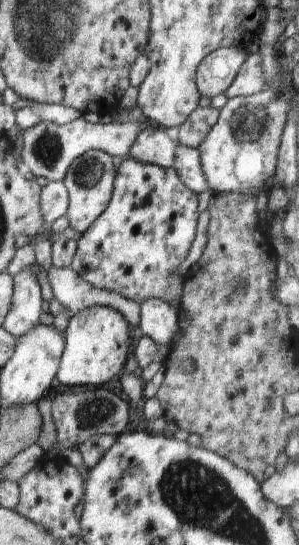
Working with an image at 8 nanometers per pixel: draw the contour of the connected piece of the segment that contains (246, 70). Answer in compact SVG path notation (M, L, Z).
M260 51L248 53L232 85L224 92L227 98L246 97L266 88Z

